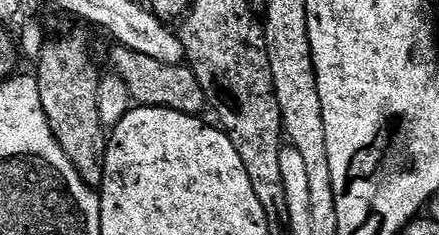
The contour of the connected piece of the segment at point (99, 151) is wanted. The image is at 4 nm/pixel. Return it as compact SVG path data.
M61 36L58 40L46 39L42 46L41 57L35 62L35 75L39 86L39 102L43 102L43 114L47 114L47 122L51 126L51 134L55 134L55 142L67 154L71 166L83 178L90 188L100 189L103 182L103 166L105 151L109 145L105 123L99 118L99 86L102 73L93 65L93 56L89 53L89 44L81 36Z

